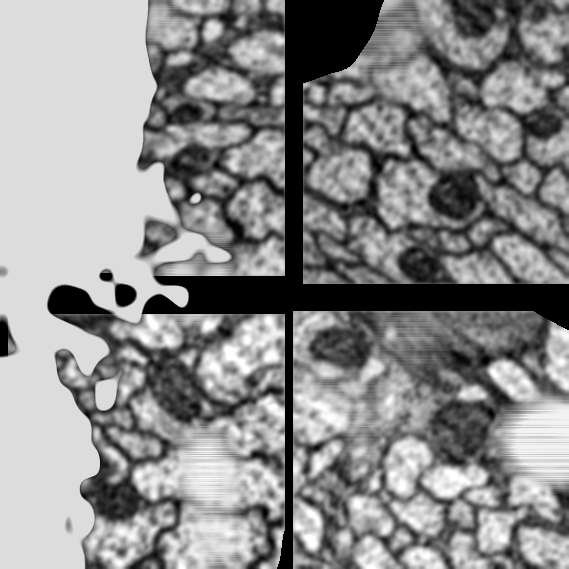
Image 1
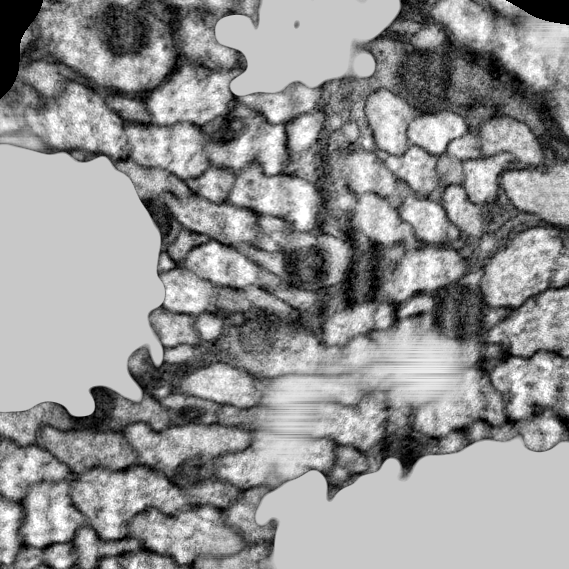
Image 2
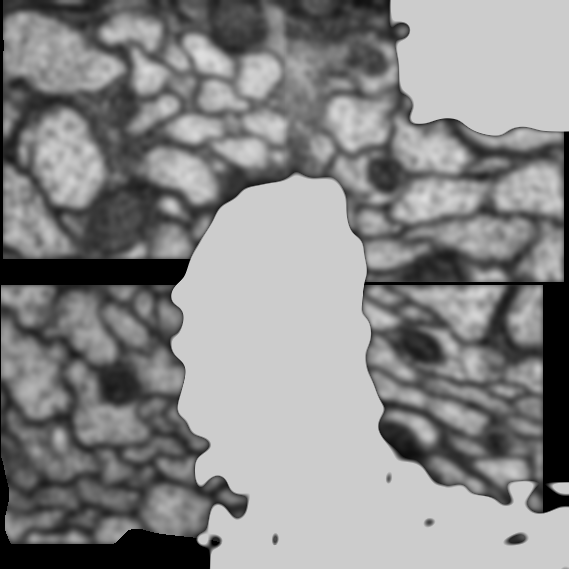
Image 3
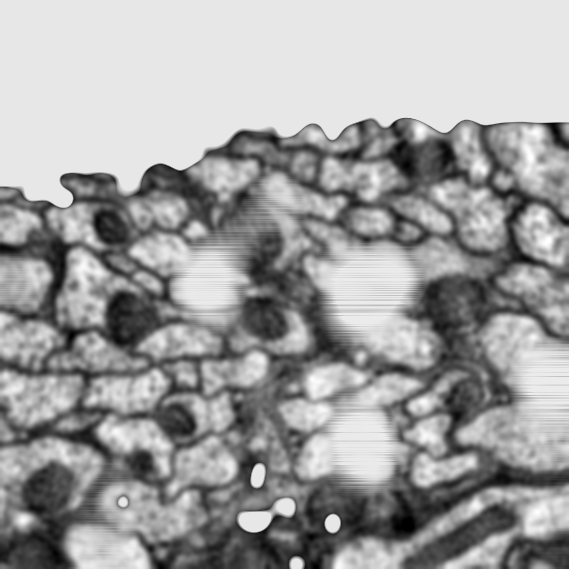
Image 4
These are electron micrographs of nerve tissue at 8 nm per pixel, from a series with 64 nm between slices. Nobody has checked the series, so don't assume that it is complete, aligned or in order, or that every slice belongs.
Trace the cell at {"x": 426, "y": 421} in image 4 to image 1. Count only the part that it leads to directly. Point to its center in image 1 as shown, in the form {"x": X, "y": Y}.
{"x": 495, "y": 529}

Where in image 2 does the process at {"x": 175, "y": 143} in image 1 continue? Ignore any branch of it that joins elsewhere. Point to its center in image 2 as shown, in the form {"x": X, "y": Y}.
{"x": 189, "y": 454}

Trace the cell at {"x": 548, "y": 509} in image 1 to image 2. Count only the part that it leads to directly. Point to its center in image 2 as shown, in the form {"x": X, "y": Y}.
{"x": 497, "y": 135}

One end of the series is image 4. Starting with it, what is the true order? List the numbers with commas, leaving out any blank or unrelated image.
4, 3, 2, 1

